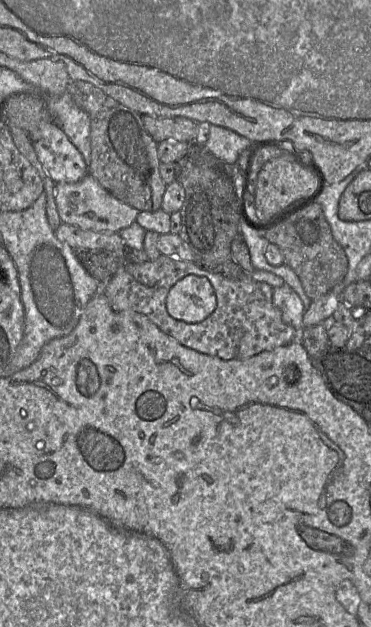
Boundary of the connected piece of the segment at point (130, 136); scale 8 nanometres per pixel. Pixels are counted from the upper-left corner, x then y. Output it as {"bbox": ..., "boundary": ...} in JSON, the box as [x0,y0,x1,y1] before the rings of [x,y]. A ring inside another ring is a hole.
{"bbox":[67,80,167,212],"boundary":[[[70,80],[67,92],[90,117],[91,162],[88,173],[111,195],[139,212],[161,209],[167,185],[159,172],[158,143],[145,130],[142,116],[89,82]]]}

